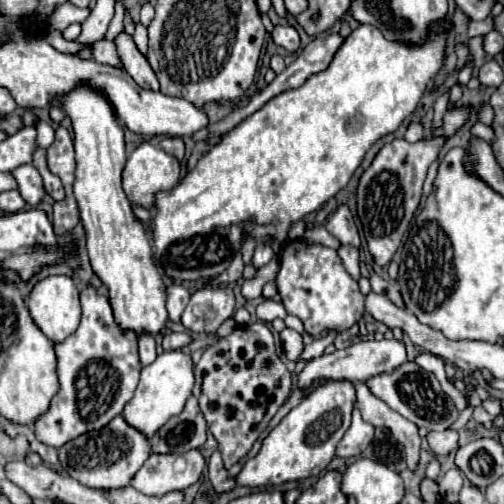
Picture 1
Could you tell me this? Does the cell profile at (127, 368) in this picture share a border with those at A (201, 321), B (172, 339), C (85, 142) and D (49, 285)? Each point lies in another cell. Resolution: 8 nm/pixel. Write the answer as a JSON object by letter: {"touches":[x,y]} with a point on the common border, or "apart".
{"A":"apart","B":"apart","C":{"touches":[115,319]},"D":{"touches":[79,318]}}

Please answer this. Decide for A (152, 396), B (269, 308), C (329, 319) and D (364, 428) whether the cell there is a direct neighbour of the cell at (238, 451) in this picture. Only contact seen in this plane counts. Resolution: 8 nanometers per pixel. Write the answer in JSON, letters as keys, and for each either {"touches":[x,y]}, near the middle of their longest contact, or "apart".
{"A":{"touches":[194,380]},"B":{"touches":[263,322]},"C":"apart","D":"apart"}

